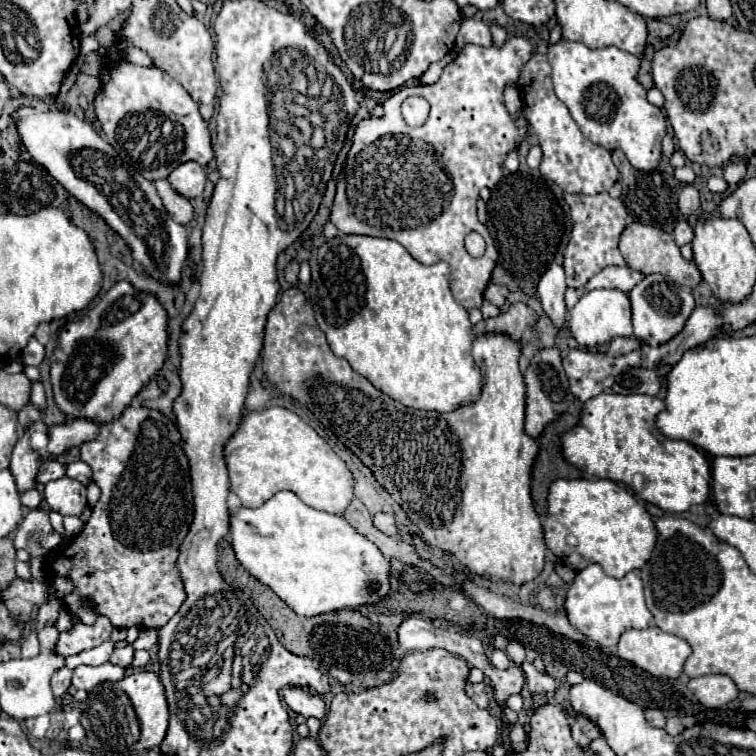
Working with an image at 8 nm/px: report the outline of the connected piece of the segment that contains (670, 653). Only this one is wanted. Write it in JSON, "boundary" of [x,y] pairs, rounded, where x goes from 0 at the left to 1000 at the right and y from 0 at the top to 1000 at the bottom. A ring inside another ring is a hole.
{"boundary":[[[861,827],[856,832],[832,832],[821,840],[819,853],[816,853],[816,866],[827,874],[835,874],[845,885],[861,890],[864,896],[882,896],[882,898],[896,898],[903,888],[906,872],[914,866],[914,856],[906,845],[893,843],[888,837],[874,835],[872,829]]]}

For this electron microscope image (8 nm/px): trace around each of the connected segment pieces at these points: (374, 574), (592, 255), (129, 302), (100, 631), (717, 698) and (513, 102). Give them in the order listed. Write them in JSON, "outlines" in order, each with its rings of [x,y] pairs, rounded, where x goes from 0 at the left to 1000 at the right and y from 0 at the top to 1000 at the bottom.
{"outlines":[[[[366,649],[345,671],[319,671],[303,684],[306,724],[313,742],[358,776],[393,813],[472,806],[507,792],[517,779],[517,747],[451,681],[403,668],[388,649]]],[[[806,255],[792,258],[745,258],[758,290],[758,311],[753,324],[747,327],[747,343],[745,356],[750,364],[750,377],[769,382],[787,361],[806,351],[827,351],[827,343],[821,340],[816,321],[821,313],[821,306],[829,298],[829,276],[821,269],[821,263],[806,261]]],[[[171,372],[152,374],[126,406],[104,414],[78,440],[78,454],[67,470],[67,507],[75,538],[102,554],[142,560],[155,554],[189,509],[213,488],[221,475],[221,411],[213,401],[189,385],[181,385]]],[[[89,806],[89,811],[97,819],[97,832],[78,840],[78,851],[73,856],[73,861],[78,866],[83,866],[83,869],[99,866],[104,861],[123,858],[123,856],[134,853],[136,848],[144,848],[147,835],[149,835],[149,827],[144,824],[144,819],[131,816],[123,827],[110,827],[91,806]]],[[[951,890],[917,896],[909,909],[922,922],[925,930],[930,930],[933,935],[940,935],[940,938],[959,935],[978,919],[978,911],[970,903],[970,898],[964,898],[962,893],[951,893]]],[[[668,112],[665,131],[668,131],[668,142],[676,147],[679,157],[689,157],[692,136],[689,136],[689,123],[687,123],[687,118],[679,115],[679,112]]]]}

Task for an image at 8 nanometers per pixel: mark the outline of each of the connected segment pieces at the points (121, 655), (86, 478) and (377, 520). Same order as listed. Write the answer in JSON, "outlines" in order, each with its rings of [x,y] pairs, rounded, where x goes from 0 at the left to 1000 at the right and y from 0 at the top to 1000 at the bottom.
{"outlines":[[[[168,854],[165,857],[153,857],[147,866],[146,876],[160,882],[165,882],[165,885],[168,885],[168,882],[173,880],[176,864],[179,864],[179,858],[176,858],[175,854]]],[[[97,610],[89,618],[89,631],[102,634],[110,642],[118,642],[120,639],[120,618],[115,612],[110,612],[110,610]]],[[[499,679],[493,681],[493,697],[499,697],[501,702],[522,702],[520,700],[520,679]]]]}

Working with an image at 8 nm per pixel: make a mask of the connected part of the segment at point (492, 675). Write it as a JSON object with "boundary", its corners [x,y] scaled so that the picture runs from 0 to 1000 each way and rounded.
{"boundary":[[[676,880],[673,885],[657,885],[657,882],[644,882],[642,896],[647,898],[652,925],[663,935],[673,919],[689,914],[689,882]]]}

